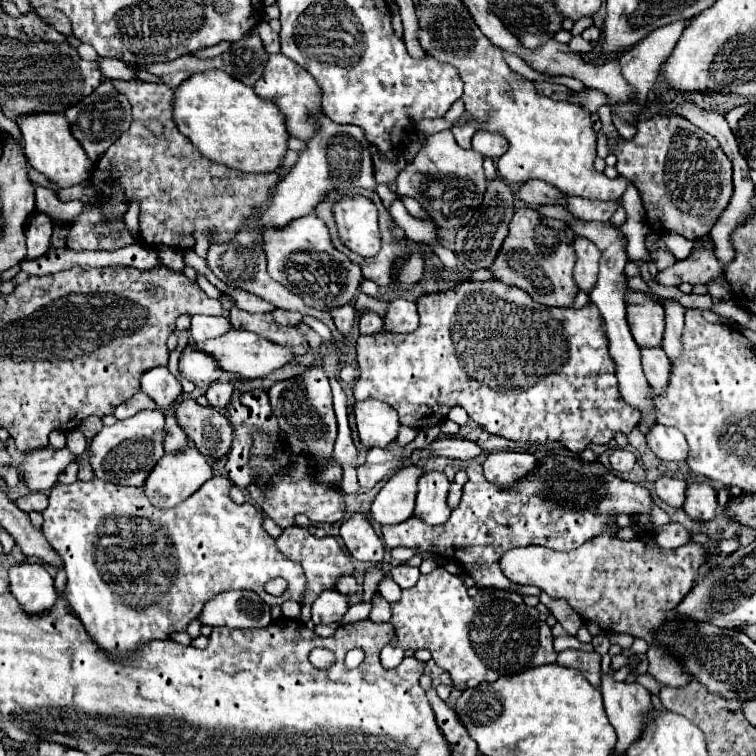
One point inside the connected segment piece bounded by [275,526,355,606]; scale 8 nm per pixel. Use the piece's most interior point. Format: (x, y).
(324, 561)

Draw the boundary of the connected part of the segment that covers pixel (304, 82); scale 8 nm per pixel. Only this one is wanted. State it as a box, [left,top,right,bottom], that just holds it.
[253,54,321,140]

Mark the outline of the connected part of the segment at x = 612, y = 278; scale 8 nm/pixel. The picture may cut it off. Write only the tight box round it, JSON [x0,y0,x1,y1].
[537,205,657,428]

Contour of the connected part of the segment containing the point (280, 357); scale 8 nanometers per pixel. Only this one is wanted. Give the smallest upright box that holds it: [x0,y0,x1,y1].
[193,328,293,378]

